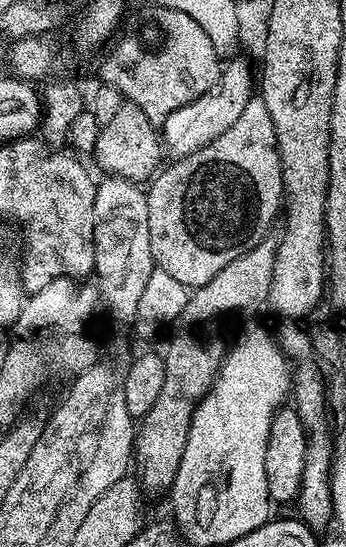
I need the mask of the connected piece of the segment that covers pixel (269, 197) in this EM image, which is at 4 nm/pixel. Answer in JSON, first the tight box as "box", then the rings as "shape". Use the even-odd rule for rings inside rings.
{"box":[147,95,284,287],"shape":[[[254,95],[246,103],[238,120],[222,131],[214,143],[206,143],[198,151],[185,157],[177,157],[169,169],[163,168],[151,178],[147,186],[148,230],[150,231],[150,251],[155,268],[166,271],[178,283],[189,287],[199,287],[210,283],[226,263],[234,263],[238,255],[246,255],[262,239],[269,236],[272,220],[282,209],[284,180],[280,166],[280,152],[276,146],[274,123],[270,111],[266,109],[264,98]]]}

